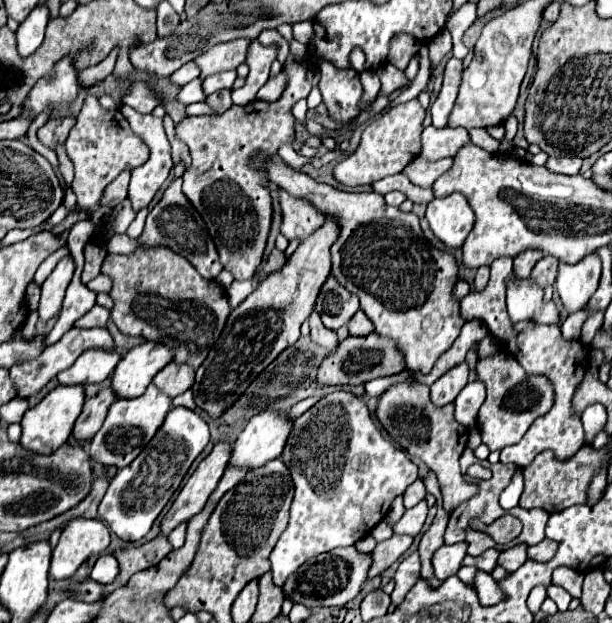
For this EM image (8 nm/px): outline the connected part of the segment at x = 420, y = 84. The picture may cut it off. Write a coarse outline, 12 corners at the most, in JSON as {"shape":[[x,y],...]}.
{"shape":[[428,47],[420,48],[417,77],[387,108],[405,103],[427,87],[431,77]]}

